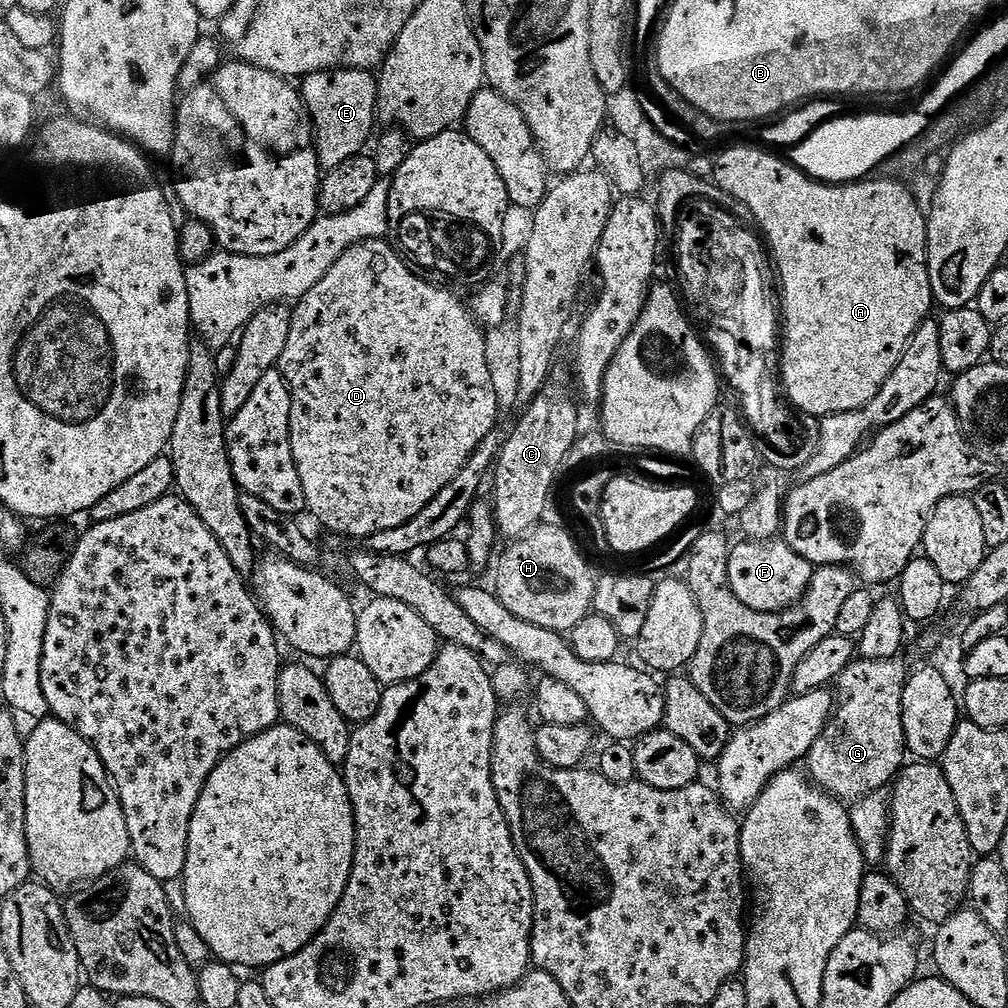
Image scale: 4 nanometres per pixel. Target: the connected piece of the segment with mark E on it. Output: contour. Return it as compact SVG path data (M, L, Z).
M337 68L331 72L315 72L303 77L302 95L308 117L312 120L312 130L316 141L316 153L321 169L327 170L342 166L351 156L359 156L365 151L364 143L372 136L372 127L378 124L378 80L371 71L362 68Z

